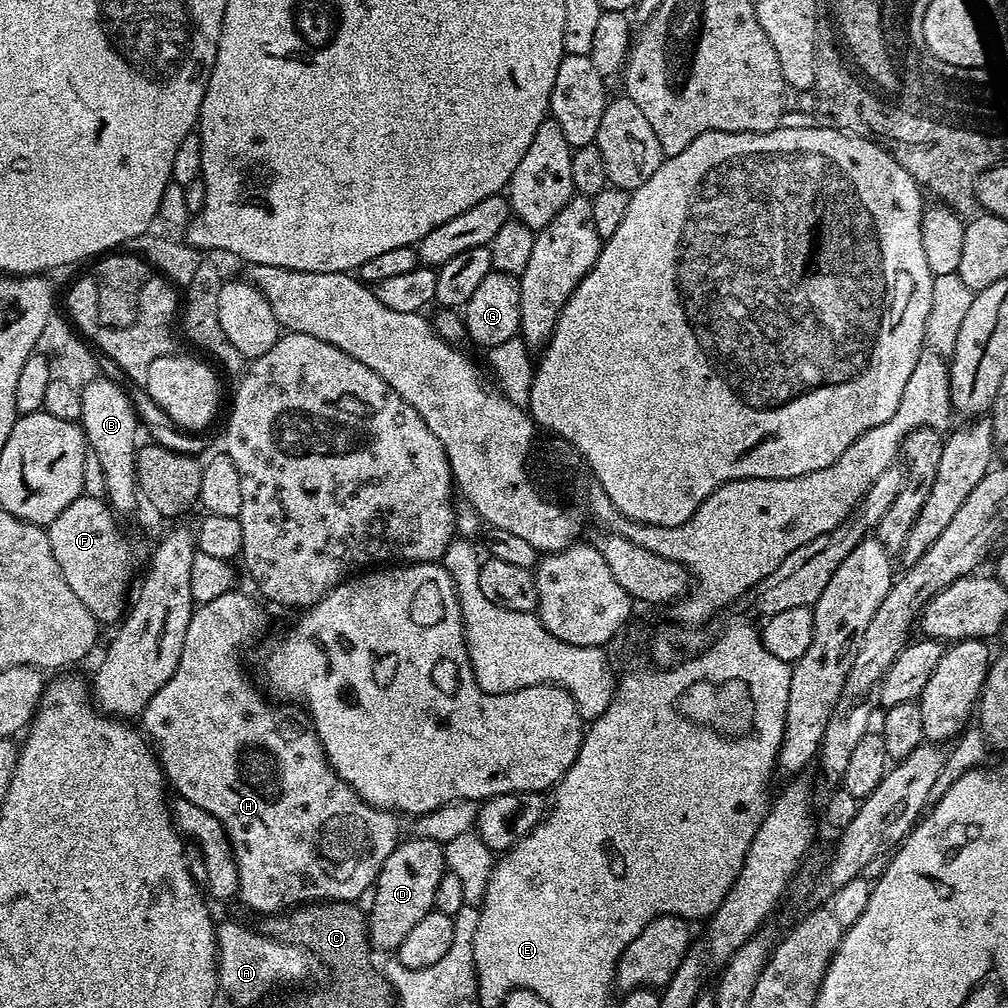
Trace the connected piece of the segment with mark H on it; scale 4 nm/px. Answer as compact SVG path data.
M233 590L226 594L218 594L210 602L199 605L193 611L190 618L190 626L186 626L186 642L182 642L182 658L178 658L178 670L150 702L146 702L144 711L140 713L139 723L144 723L142 732L150 741L151 747L156 753L156 759L160 761L160 769L164 772L165 781L176 787L176 796L186 798L194 802L194 806L202 806L206 814L212 814L224 829L224 835L228 837L232 845L232 857L236 863L236 891L238 900L241 900L248 908L253 908L259 914L276 914L281 910L291 909L301 902L327 902L329 900L359 901L359 896L369 891L375 885L376 876L380 872L382 862L396 849L400 828L396 825L397 813L383 808L371 808L365 800L346 782L342 782L336 773L328 767L328 760L324 757L324 748L320 745L320 739L312 731L309 721L303 715L295 712L295 707L279 708L268 700L260 697L260 692L248 681L244 668L240 665L240 651L244 644L248 644L260 632L264 624L264 616L260 608L244 592Z

